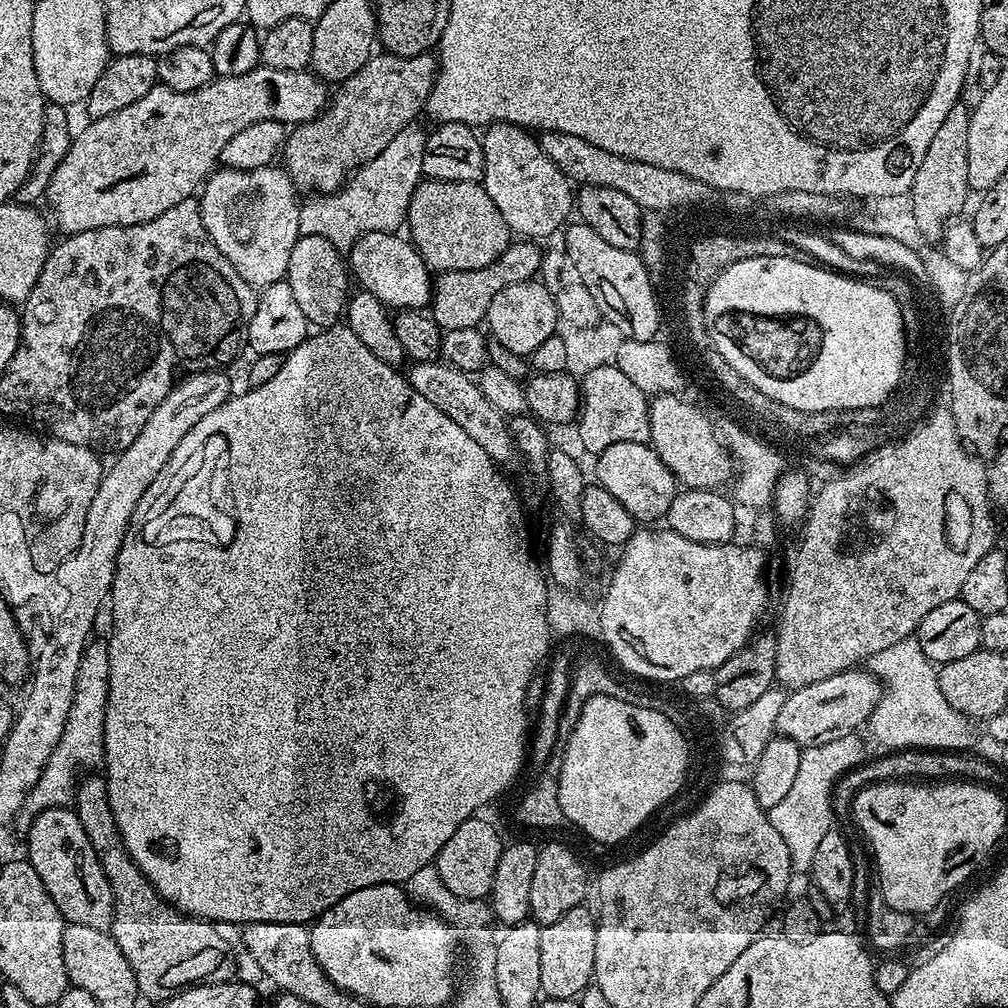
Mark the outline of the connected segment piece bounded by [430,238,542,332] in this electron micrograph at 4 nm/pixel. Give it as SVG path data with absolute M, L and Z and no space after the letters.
M520 238L509 243L507 250L497 260L490 262L490 266L482 266L478 270L439 273L434 280L430 301L430 315L436 325L444 332L483 325L490 310L490 302L494 302L497 294L502 294L506 286L527 284L539 273L542 248L536 244L539 243Z

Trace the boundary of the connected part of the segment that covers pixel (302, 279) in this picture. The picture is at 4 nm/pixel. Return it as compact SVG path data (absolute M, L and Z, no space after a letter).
M318 235L300 236L291 250L285 279L309 325L316 328L333 327L339 321L339 316L341 319L350 296L350 274L343 253L330 240Z

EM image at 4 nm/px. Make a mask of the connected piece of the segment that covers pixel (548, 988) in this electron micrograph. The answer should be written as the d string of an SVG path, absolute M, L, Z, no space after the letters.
M588 906L562 914L558 922L543 925L540 990L550 1000L576 1000L594 980L594 942L598 916Z

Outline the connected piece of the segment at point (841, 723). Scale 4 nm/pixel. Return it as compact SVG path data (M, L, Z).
M849 670L822 678L822 682L802 686L785 695L782 710L778 710L776 732L781 736L789 736L804 750L833 742L843 735L859 733L859 728L863 729L867 725L874 706L880 700L881 691L880 681L867 670Z

